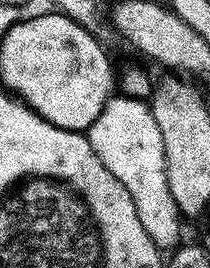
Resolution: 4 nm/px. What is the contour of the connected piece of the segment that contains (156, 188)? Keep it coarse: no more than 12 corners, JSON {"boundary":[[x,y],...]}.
{"boundary":[[111,96],[88,136],[159,250],[183,240],[149,104]]}

